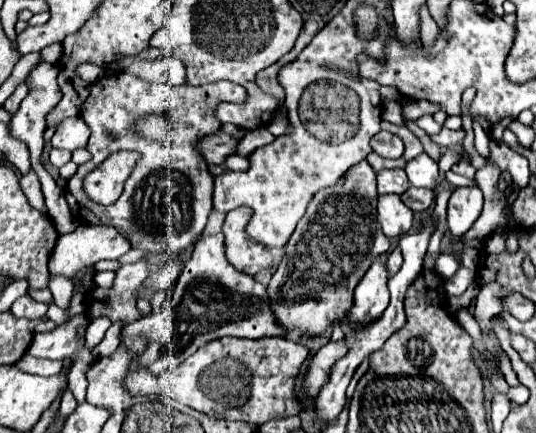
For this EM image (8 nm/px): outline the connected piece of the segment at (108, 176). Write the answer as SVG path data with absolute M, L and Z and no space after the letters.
M116 151L114 155L106 157L102 165L92 169L84 177L86 197L98 205L112 205L122 193L136 161L136 151Z

